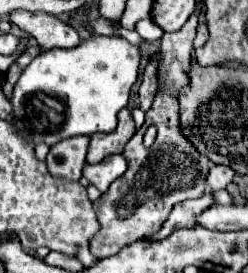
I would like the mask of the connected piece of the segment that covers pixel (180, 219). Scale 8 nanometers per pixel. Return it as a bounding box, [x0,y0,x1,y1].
[150,193,214,241]

